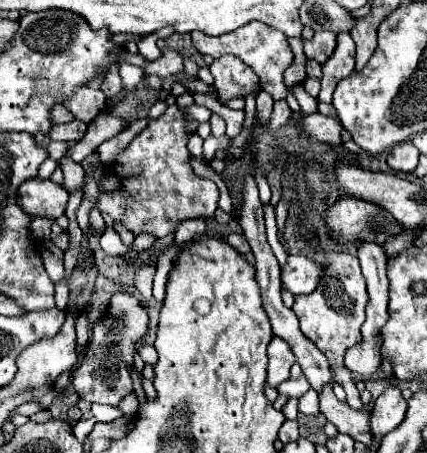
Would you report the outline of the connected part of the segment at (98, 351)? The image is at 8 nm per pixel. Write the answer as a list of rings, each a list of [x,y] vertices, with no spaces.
[[[117,291],[111,295],[107,311],[91,329],[91,339],[85,349],[85,361],[73,373],[73,389],[89,403],[119,405],[123,397],[133,393],[131,369],[137,355],[137,341],[141,341],[149,327],[147,307],[129,291]]]

